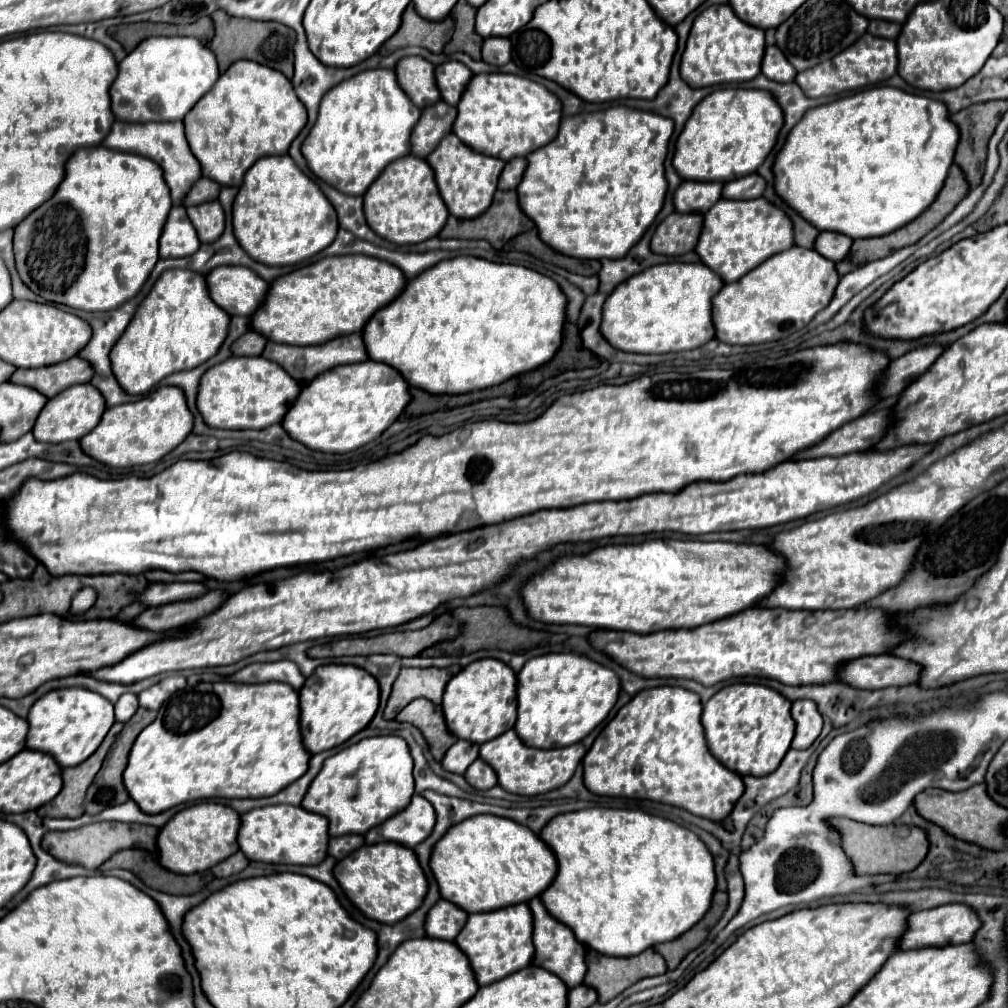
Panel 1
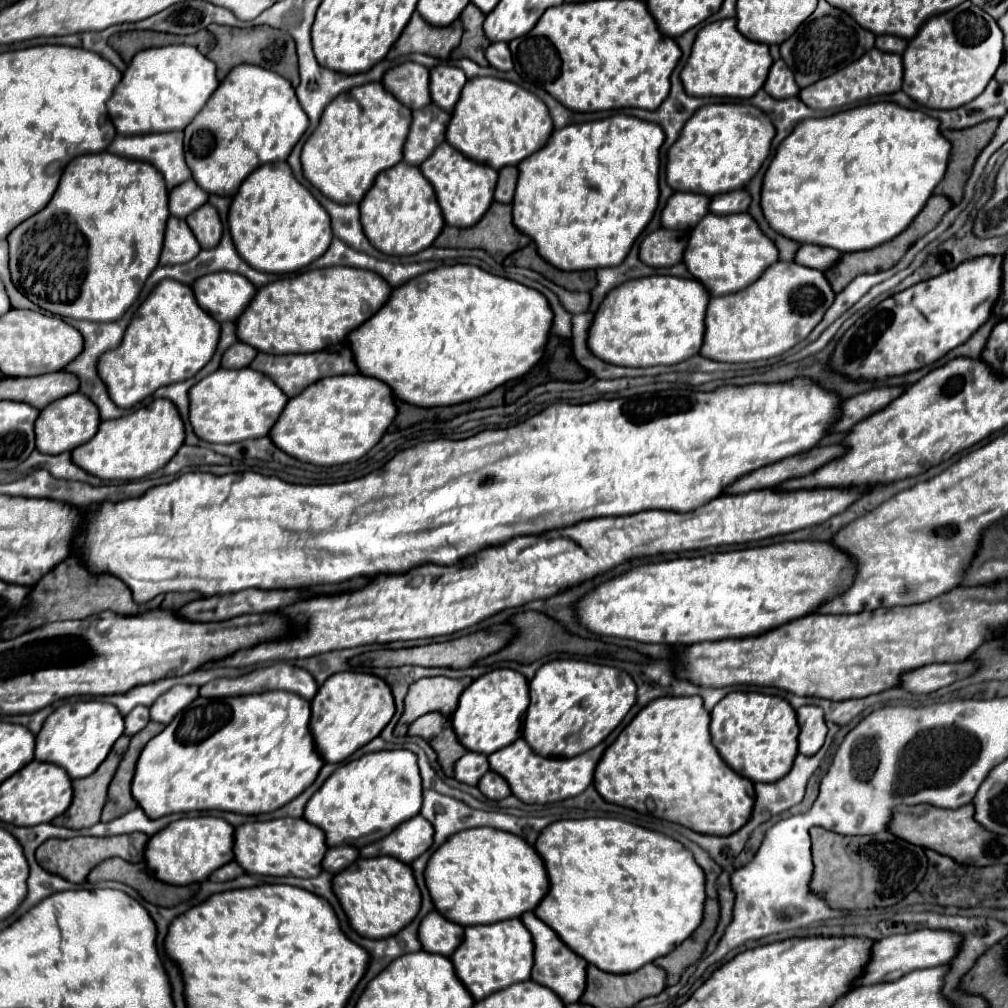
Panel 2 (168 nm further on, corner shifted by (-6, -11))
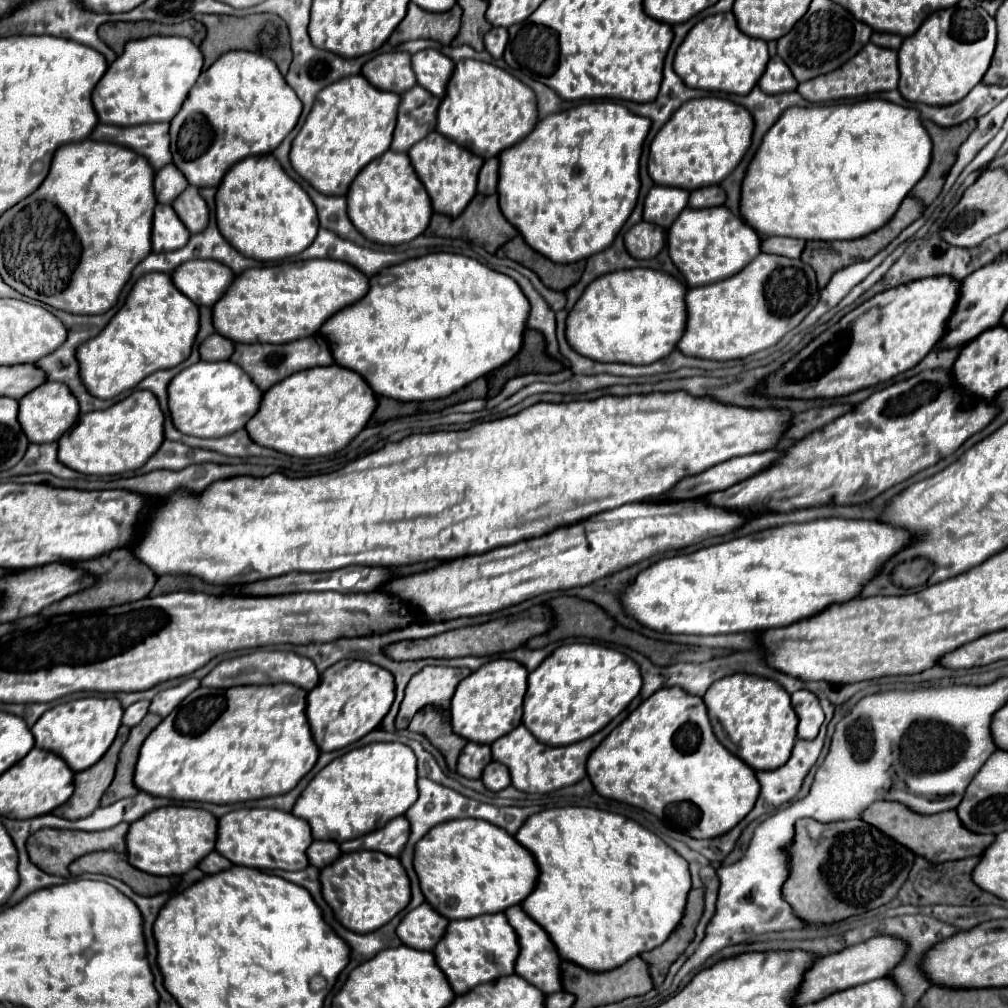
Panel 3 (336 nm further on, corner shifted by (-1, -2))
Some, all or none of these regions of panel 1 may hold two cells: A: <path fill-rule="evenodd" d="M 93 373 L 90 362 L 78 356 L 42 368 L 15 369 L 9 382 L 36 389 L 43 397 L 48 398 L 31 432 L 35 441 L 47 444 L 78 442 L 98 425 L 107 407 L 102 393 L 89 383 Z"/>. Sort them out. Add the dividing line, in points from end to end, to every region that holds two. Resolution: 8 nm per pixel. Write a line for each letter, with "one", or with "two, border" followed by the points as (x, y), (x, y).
A: two, border (88, 382), (72, 384), (48, 399)

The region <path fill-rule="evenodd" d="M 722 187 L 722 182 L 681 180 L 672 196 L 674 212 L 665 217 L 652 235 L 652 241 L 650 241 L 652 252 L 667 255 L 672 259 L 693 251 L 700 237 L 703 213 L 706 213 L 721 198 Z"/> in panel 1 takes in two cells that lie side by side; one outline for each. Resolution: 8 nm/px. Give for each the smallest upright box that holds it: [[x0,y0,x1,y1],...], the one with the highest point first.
[[672,180,722,213],[650,213,703,259]]

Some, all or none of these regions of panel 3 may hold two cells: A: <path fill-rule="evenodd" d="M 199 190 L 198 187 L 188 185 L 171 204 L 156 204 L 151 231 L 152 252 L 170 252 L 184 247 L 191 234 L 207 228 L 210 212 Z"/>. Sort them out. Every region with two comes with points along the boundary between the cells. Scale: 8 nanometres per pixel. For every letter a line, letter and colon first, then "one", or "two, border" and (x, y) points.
A: two, border (170, 204), (182, 224), (192, 233)

